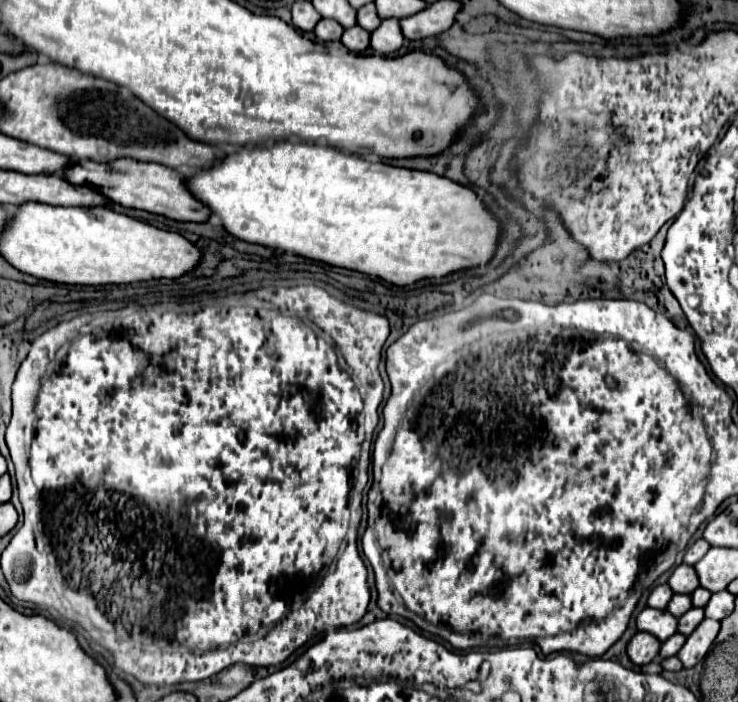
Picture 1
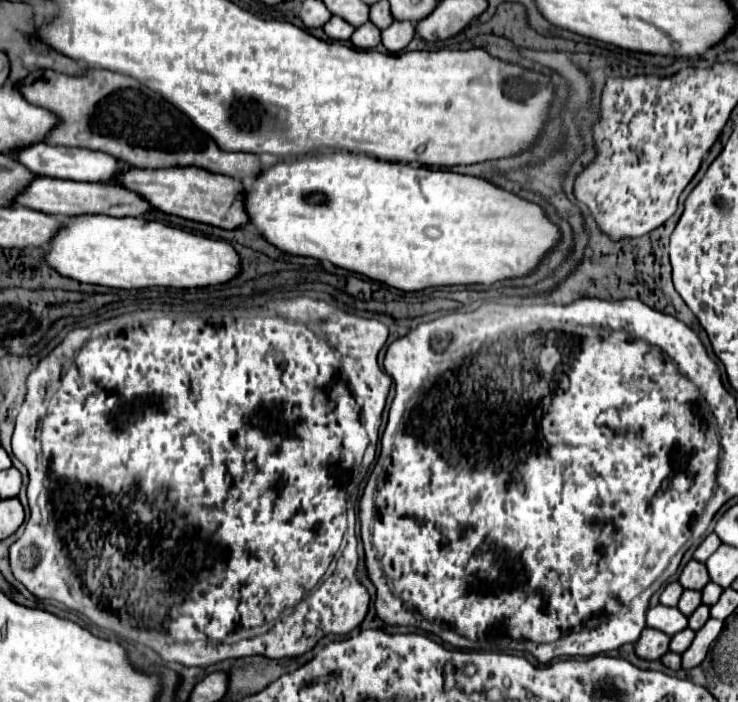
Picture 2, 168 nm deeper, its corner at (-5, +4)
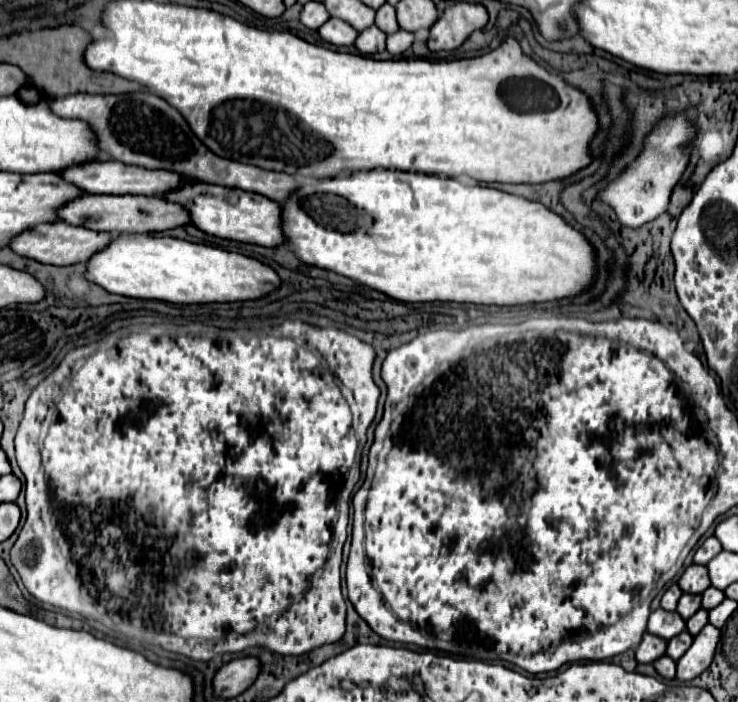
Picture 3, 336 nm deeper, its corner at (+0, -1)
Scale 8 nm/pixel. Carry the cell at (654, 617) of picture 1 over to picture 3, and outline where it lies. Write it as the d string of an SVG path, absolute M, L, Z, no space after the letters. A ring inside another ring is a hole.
M663 608L651 612L647 622L647 632L661 636L665 640L671 640L673 636L681 634L685 630L685 620L677 612L667 612Z

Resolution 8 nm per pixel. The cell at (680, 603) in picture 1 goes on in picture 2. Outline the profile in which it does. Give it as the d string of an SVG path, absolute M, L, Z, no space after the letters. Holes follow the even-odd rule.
M684 591L682 597L680 597L680 603L678 603L678 609L680 609L686 617L690 617L690 615L696 611L696 607L702 603L700 599L702 599L702 597L700 597L700 591Z

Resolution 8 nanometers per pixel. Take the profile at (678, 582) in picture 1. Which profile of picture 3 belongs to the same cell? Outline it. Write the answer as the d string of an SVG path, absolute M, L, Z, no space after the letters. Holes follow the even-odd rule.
M691 564L679 578L679 588L687 594L703 594L703 590L707 590L709 586L711 582L707 576L707 568L699 564Z

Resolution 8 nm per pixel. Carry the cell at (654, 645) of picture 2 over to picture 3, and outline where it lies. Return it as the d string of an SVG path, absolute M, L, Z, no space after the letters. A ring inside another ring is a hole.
M643 634L643 640L635 652L637 662L645 664L645 662L655 662L657 658L661 658L665 654L667 648L667 640L653 636L653 634Z

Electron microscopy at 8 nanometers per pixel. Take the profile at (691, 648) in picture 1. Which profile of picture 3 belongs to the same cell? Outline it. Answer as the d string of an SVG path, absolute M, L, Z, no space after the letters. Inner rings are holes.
M707 624L695 638L691 648L677 660L677 680L693 680L703 670L709 668L713 660L713 652L719 642L719 630L711 624Z

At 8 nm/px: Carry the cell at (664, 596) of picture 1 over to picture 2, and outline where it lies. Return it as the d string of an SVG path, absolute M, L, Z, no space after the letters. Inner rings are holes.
M678 581L670 583L670 585L662 591L662 595L660 595L660 603L662 603L662 605L668 605L668 607L676 607L682 591L684 591L684 587L682 587Z

